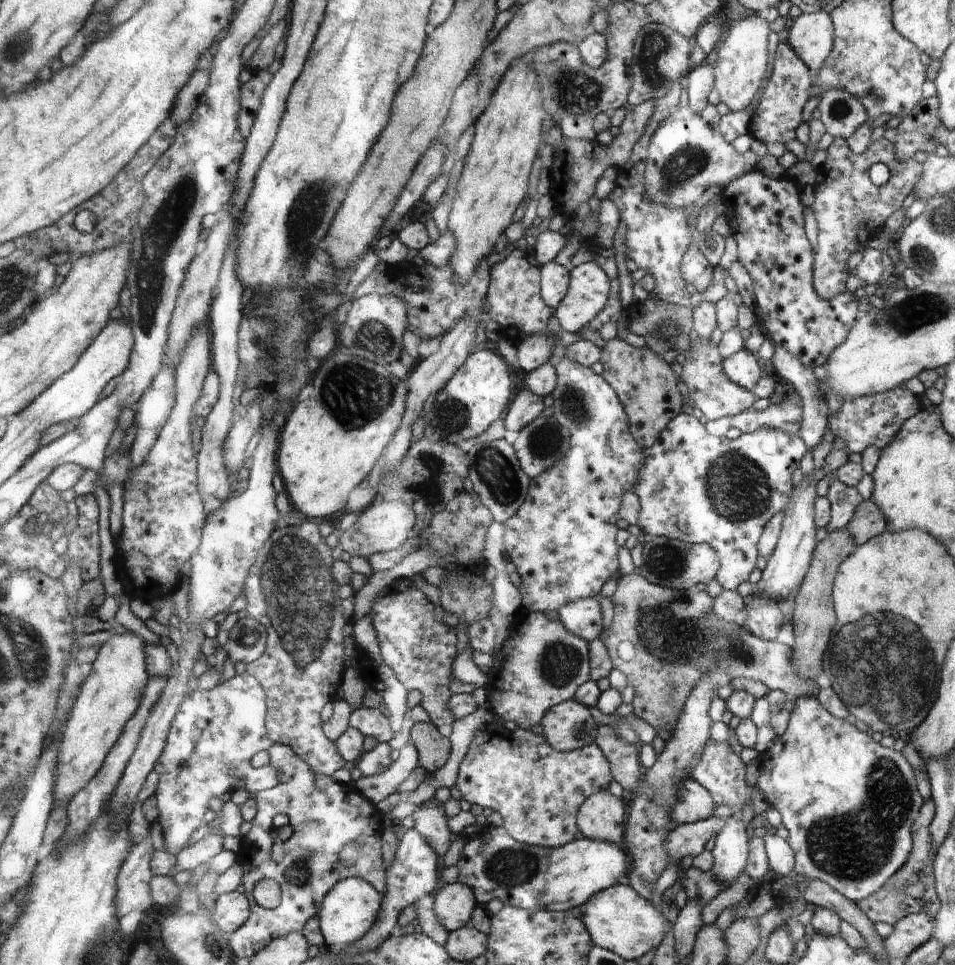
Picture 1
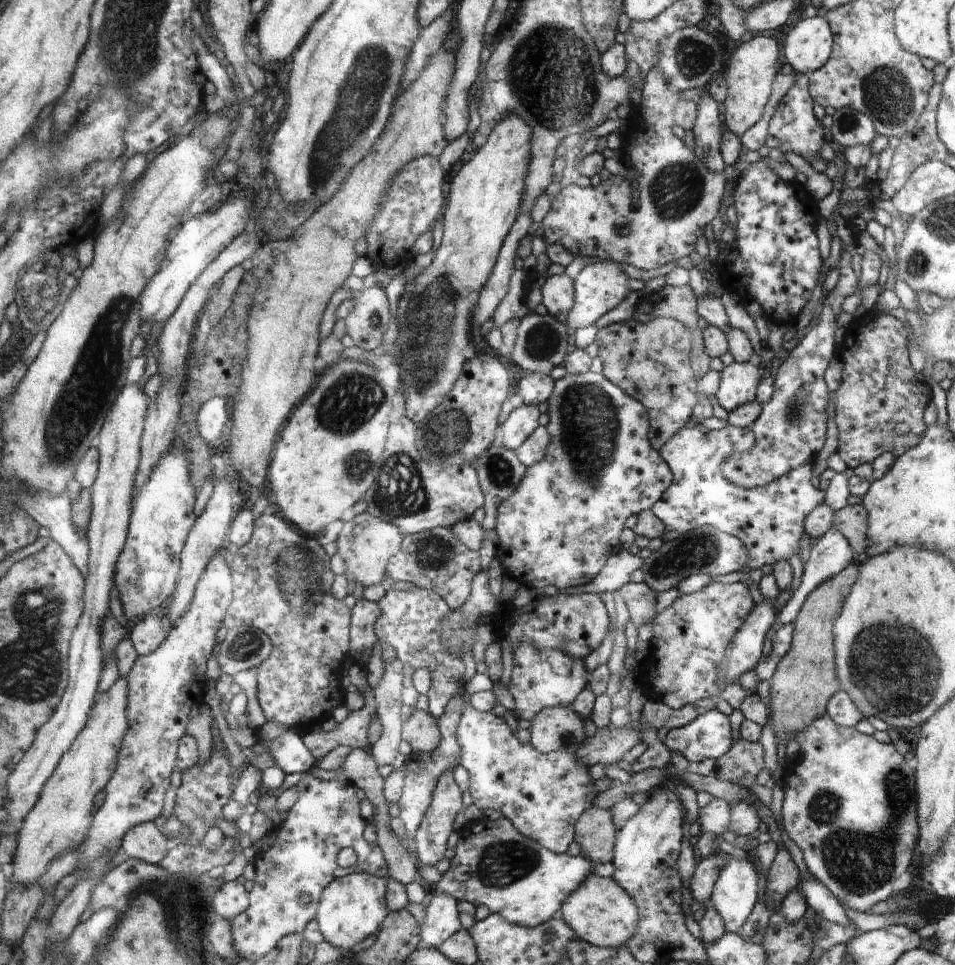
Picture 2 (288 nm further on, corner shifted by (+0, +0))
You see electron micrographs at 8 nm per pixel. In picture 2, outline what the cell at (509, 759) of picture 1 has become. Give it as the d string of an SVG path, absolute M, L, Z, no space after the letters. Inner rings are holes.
M467 702L463 712L459 740L463 748L461 766L471 778L469 794L481 810L497 810L509 818L515 828L543 844L555 854L565 854L573 838L573 822L595 802L595 780L577 754L545 754L533 742L521 742L519 736L497 714L485 714Z

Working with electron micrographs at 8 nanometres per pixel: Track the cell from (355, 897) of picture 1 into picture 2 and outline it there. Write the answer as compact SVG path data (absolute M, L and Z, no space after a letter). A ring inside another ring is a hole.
M367 872L349 874L345 878L335 880L325 888L325 894L321 898L319 916L317 922L321 924L321 932L325 936L325 942L337 946L337 948L351 948L357 942L365 940L373 932L377 932L383 924L383 920L389 916L387 908L387 878L379 878Z

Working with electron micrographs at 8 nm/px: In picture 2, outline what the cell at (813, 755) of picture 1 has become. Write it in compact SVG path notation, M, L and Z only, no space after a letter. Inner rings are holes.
M827 714L811 722L803 732L797 732L793 738L799 746L799 754L791 756L793 758L793 768L787 776L781 774L781 790L783 790L783 804L781 804L781 826L783 832L791 842L797 844L797 848L803 854L805 866L811 872L811 876L821 882L841 904L847 904L853 910L859 912L869 912L875 904L887 900L893 894L893 884L895 880L907 870L911 862L911 850L915 848L917 842L917 806L915 806L915 784L913 784L913 772L905 764L905 760L893 750L891 744L879 744L873 736L865 736L857 732L857 728L841 728L837 726Z

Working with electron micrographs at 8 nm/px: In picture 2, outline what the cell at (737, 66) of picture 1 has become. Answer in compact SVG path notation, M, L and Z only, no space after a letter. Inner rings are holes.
M751 36L749 40L741 42L729 62L723 68L723 78L727 82L727 98L725 98L725 112L723 112L723 128L731 130L733 134L741 136L747 128L759 122L759 114L767 104L767 96L771 90L771 82L775 76L775 60L777 60L777 46L771 38L765 36Z

